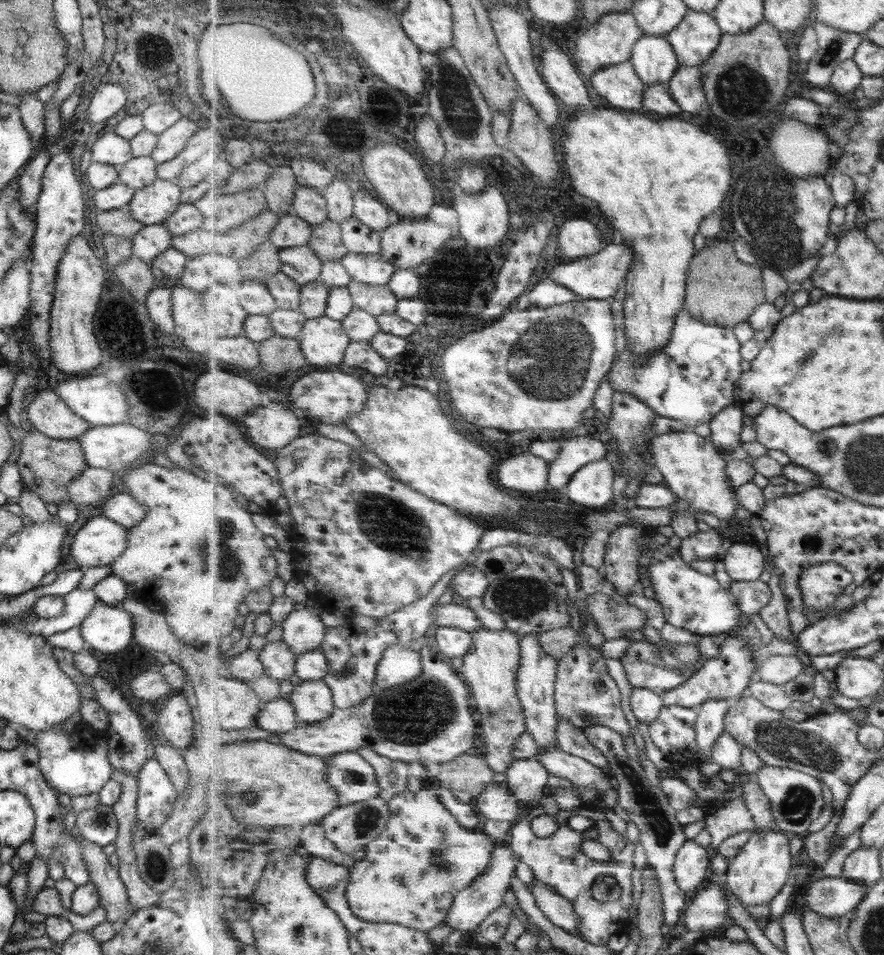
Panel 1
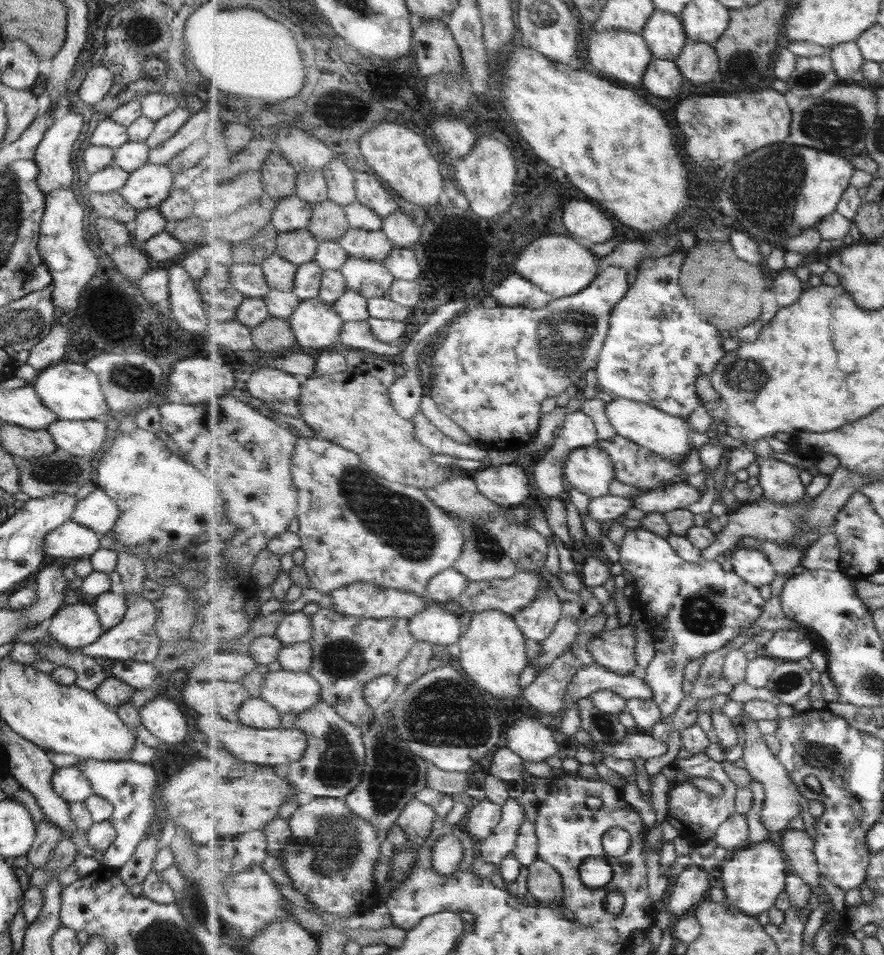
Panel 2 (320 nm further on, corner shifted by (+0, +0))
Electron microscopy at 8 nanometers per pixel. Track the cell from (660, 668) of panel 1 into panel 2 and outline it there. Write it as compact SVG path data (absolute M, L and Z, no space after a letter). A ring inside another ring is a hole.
M630 624L601 631L594 639L588 640L586 650L592 655L595 662L602 664L610 671L615 671L617 674L631 675L631 672L637 666L637 660L635 660L635 631Z

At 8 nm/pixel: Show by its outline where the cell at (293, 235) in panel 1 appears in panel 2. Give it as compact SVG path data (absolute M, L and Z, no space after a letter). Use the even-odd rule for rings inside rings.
M297 195L281 198L276 202L271 224L279 233L308 228L314 213L309 202Z

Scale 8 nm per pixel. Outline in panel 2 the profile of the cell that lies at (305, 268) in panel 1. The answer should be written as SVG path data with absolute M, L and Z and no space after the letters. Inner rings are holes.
M309 228L278 233L276 254L293 261L293 264L300 267L306 262L315 261L317 253L318 240Z

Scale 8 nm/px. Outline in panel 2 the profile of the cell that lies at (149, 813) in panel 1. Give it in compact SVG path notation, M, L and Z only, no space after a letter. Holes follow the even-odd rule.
M81 759L74 765L87 779L92 794L104 798L112 806L108 821L115 829L116 835L110 848L102 851L101 867L121 868L131 858L138 842L144 838L151 819L155 818L160 810L157 796L159 788L155 788L155 774L148 764L129 760L113 762Z

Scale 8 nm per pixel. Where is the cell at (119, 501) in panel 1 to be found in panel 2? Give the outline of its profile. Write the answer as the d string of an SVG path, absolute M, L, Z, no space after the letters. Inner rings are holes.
M95 489L76 502L70 520L101 537L113 528L119 515L115 502L101 490Z

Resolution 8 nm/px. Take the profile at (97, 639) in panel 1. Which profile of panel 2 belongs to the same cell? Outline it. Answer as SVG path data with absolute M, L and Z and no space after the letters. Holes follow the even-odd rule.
M64 605L49 622L48 635L65 649L77 649L95 642L102 630L91 606Z

